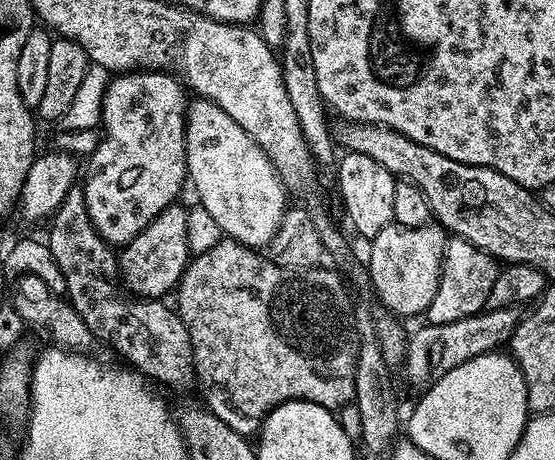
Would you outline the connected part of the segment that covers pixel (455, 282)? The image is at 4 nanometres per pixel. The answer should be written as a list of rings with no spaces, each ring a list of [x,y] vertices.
[[[450,238],[446,242],[446,255],[442,257],[442,273],[438,279],[436,294],[430,299],[429,308],[424,316],[431,324],[446,324],[458,319],[477,316],[486,306],[488,290],[492,290],[492,282],[496,282],[500,264],[483,248],[461,238]]]

